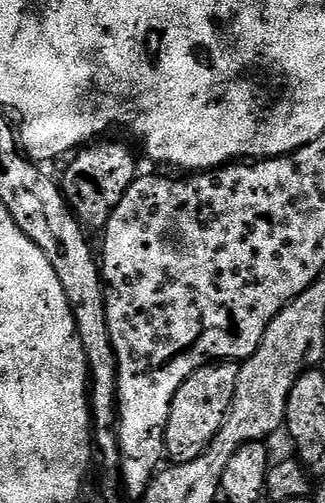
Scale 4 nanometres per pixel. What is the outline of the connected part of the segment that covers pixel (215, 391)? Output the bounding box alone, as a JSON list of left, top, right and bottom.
[165,360,240,464]

